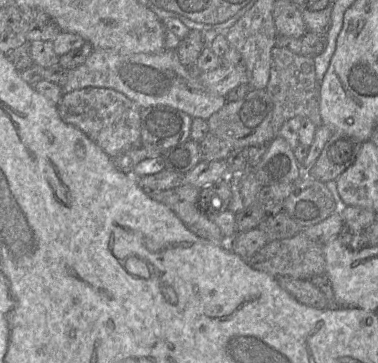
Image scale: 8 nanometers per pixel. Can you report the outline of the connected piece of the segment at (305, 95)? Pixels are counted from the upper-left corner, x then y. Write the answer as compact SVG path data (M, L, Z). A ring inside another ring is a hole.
M276 46L272 49L270 75L266 90L274 105L272 126L275 130L275 137L283 123L293 117L307 118L316 127L323 124L319 110L320 87L316 80L313 57L297 55L286 48Z

